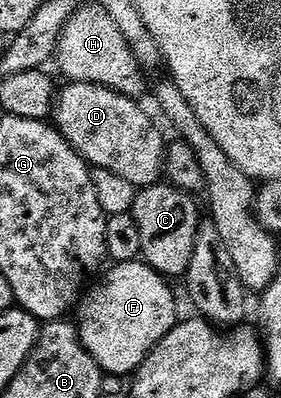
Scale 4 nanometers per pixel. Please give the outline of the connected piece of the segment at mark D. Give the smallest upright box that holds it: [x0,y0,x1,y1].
[54,81,166,187]

